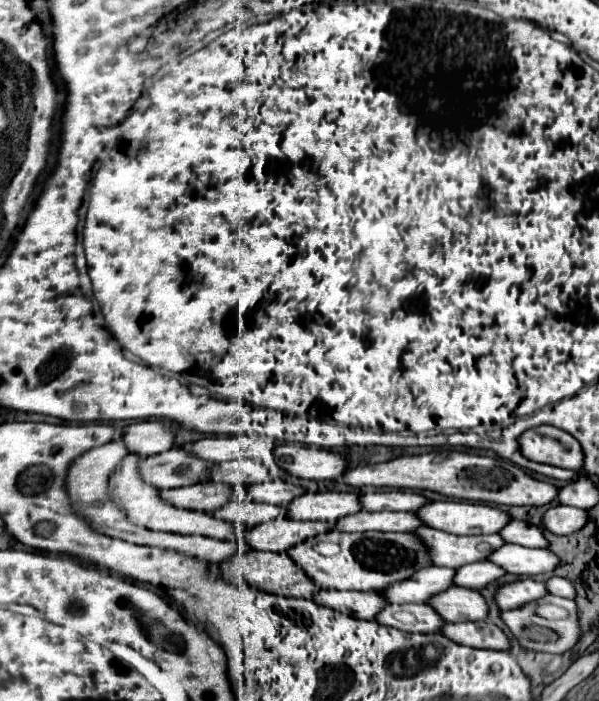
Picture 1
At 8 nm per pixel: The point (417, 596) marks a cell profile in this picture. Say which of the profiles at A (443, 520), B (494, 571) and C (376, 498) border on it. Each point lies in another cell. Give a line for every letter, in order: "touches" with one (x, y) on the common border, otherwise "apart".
A: apart
B: touches (453, 577)
C: apart

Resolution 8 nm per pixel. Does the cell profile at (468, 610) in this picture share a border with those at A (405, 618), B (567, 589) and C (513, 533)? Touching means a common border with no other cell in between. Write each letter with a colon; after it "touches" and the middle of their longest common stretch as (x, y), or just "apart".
A: touches (438, 612)
B: apart
C: apart

